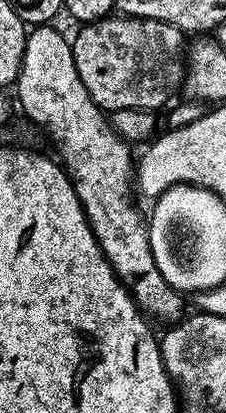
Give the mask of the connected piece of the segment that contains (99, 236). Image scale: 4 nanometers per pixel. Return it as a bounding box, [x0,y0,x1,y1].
[18,25,184,320]

